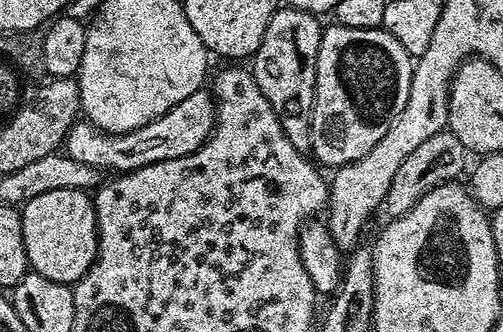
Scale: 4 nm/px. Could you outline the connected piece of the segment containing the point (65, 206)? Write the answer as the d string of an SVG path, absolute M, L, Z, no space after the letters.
M83 189L43 191L35 199L20 206L23 223L23 247L27 251L29 268L70 287L93 266L97 254L97 216L92 196Z

